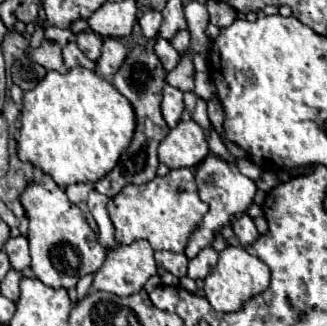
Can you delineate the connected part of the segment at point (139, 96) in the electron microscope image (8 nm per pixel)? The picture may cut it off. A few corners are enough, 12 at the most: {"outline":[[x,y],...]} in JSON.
{"outline":[[142,44],[112,84],[130,100],[136,132],[110,174],[94,184],[108,198],[148,182],[170,132],[160,112],[166,74]]}

